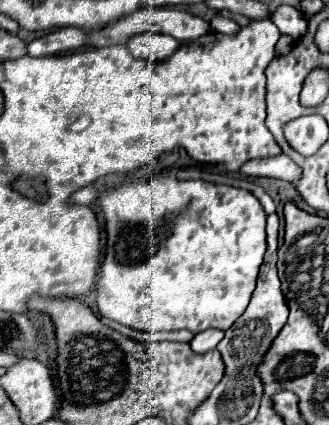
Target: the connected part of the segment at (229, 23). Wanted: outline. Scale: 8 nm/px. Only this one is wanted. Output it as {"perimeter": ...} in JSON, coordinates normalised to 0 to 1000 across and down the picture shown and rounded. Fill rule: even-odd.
{"perimeter":[[[653,38],[641,47],[641,71],[672,75],[672,80],[720,80],[733,71],[733,61],[708,61],[708,47],[678,47],[672,38]]]}

